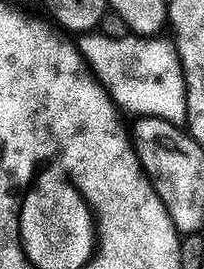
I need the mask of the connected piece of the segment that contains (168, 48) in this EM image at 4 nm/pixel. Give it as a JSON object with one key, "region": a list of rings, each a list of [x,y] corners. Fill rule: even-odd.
{"region":[[[84,33],[79,39],[80,59],[86,64],[92,79],[121,112],[129,111],[132,117],[158,117],[162,121],[170,121],[175,127],[187,124],[184,70],[176,52],[176,44],[171,38],[129,33],[126,37],[115,39],[99,33]]]}

